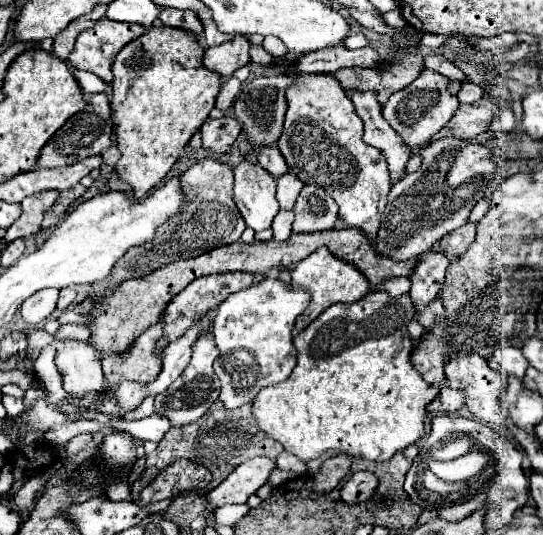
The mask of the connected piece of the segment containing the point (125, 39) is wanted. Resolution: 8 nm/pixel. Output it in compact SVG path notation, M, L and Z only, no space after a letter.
M100 18L94 28L82 32L76 40L76 48L68 58L68 64L78 70L88 70L100 76L106 84L112 82L114 56L132 40L144 34L140 24L122 24L110 18Z

